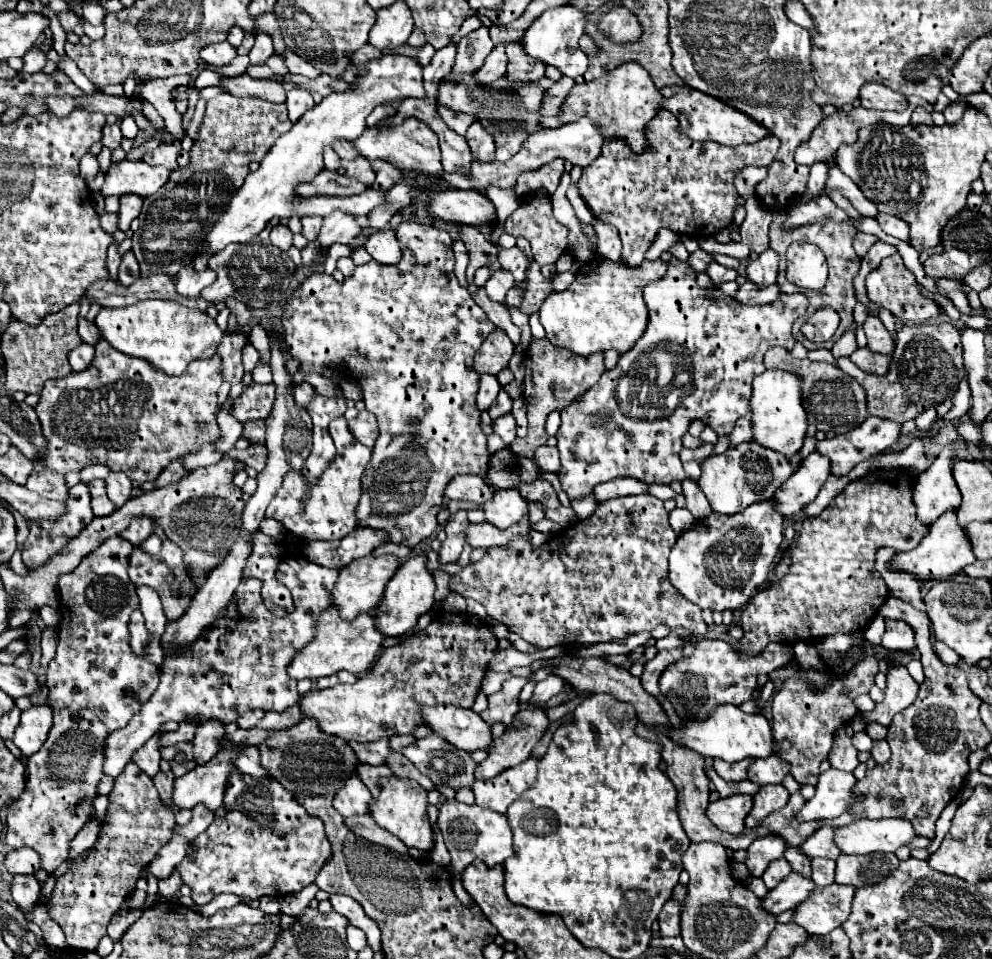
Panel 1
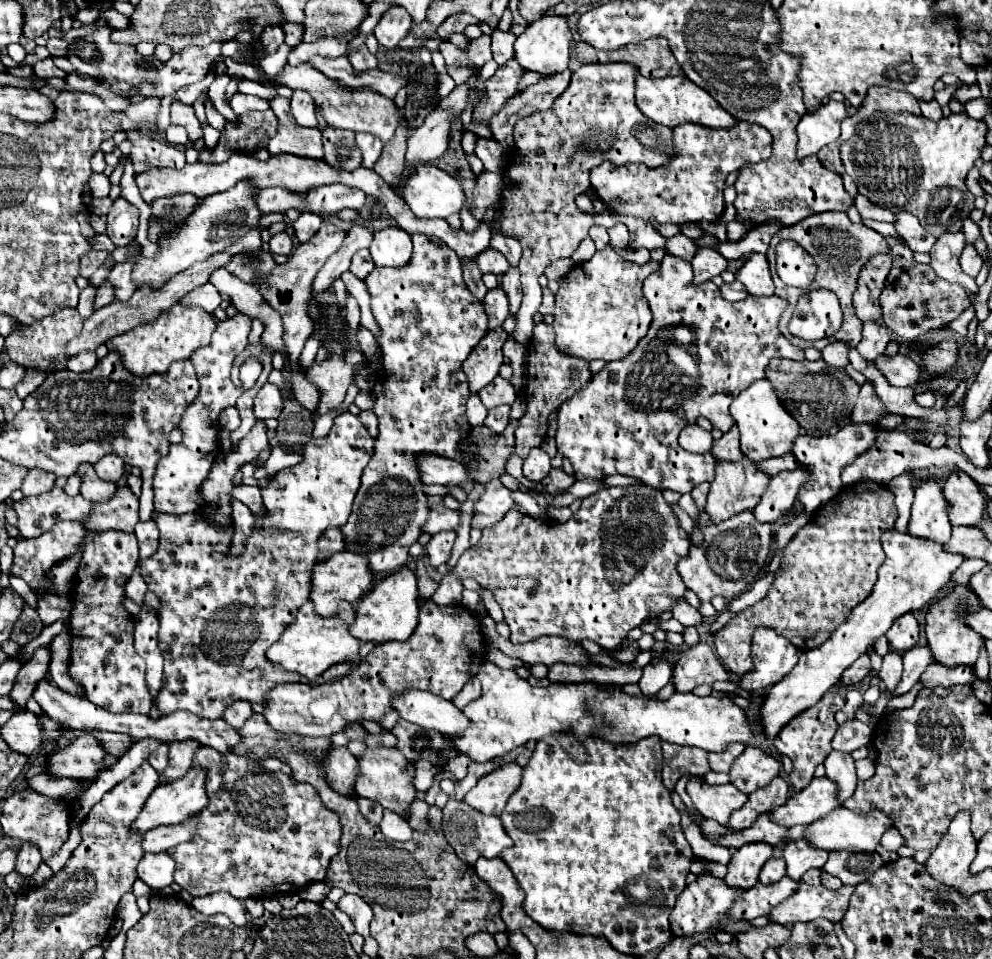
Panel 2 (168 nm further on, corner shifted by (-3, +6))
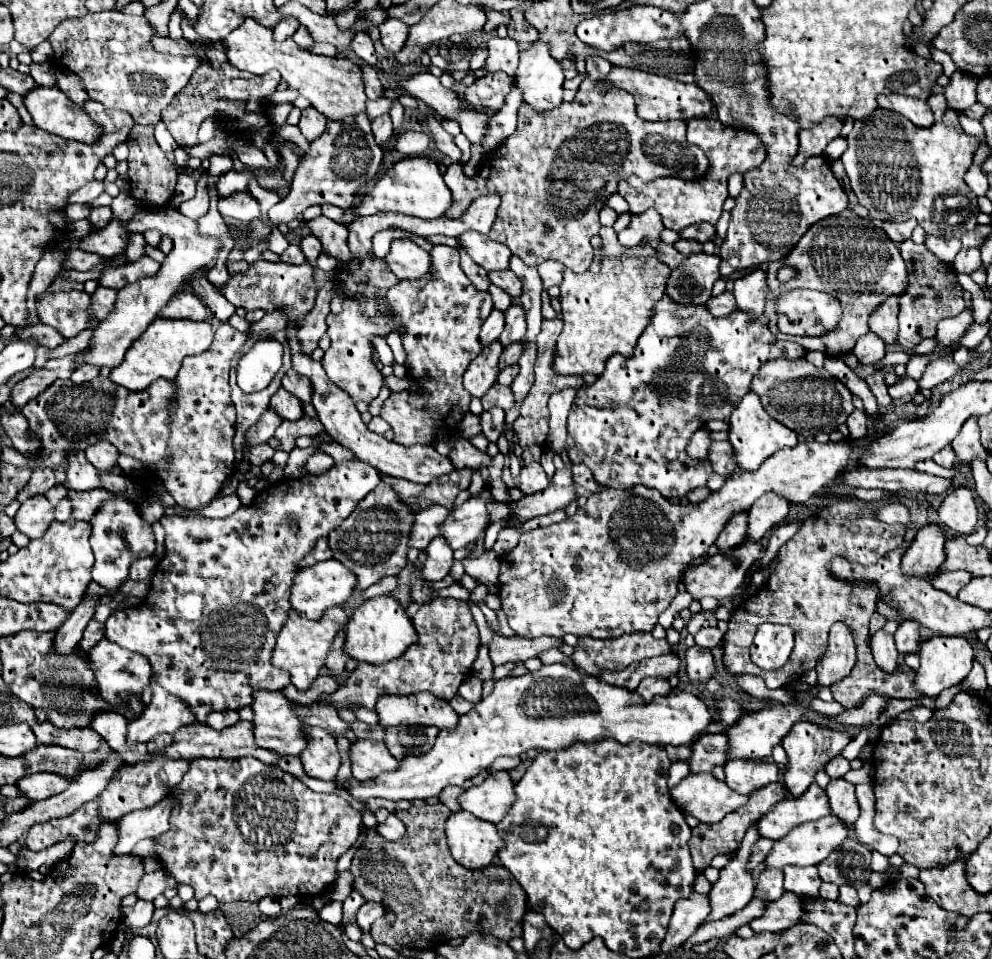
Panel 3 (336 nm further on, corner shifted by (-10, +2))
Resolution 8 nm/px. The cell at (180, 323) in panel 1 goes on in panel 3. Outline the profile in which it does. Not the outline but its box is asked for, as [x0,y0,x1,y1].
[110,317,214,391]

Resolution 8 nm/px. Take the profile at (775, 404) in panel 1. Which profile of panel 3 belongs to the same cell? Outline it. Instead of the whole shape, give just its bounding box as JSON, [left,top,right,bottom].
[728,393,798,471]

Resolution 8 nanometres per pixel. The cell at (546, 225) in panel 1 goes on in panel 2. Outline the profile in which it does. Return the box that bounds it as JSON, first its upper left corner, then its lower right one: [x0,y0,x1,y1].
[501,63,673,343]

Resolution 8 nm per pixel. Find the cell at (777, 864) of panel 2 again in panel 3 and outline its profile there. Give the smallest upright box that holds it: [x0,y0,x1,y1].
[754,869,784,901]

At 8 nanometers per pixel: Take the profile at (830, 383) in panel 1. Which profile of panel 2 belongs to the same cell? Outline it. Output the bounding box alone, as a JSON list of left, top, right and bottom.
[765,359,859,431]

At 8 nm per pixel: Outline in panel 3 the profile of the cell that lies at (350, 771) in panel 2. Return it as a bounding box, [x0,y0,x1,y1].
[300,725,340,781]

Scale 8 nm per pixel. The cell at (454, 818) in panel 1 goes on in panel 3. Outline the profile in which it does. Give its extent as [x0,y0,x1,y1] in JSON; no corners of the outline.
[446,811,504,869]

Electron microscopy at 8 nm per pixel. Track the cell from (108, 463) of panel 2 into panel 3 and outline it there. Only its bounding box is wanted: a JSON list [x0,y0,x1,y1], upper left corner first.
[86,441,118,471]

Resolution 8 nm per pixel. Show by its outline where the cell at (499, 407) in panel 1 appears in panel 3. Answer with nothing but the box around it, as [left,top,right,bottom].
[482,385,514,411]

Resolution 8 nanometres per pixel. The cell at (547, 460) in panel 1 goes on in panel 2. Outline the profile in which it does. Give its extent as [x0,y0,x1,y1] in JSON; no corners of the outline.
[523,447,551,481]

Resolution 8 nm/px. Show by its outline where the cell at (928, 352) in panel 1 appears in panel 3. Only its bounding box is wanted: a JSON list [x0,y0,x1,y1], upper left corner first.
[846,409,868,441]

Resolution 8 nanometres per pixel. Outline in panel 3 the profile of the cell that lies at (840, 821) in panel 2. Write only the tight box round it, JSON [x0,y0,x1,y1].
[764,815,848,869]

